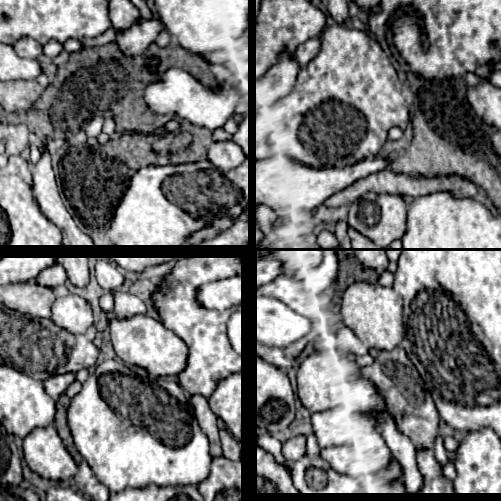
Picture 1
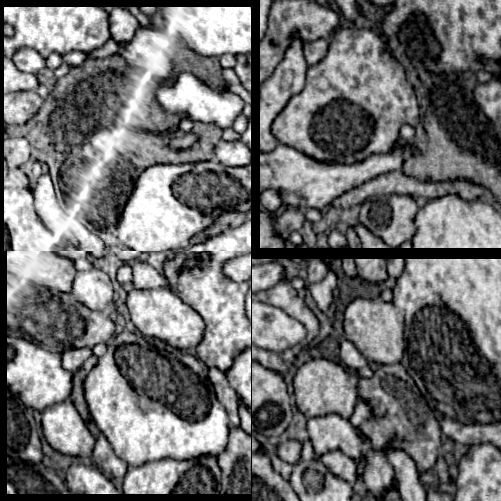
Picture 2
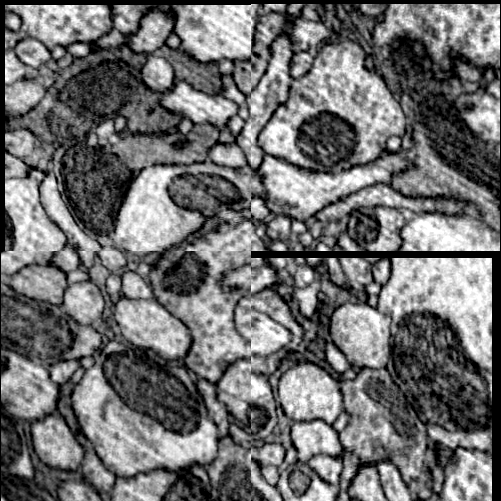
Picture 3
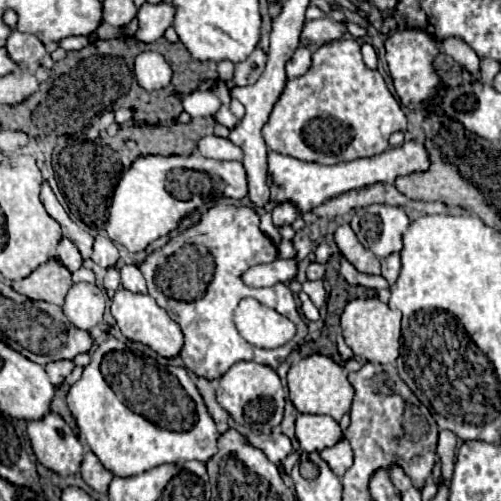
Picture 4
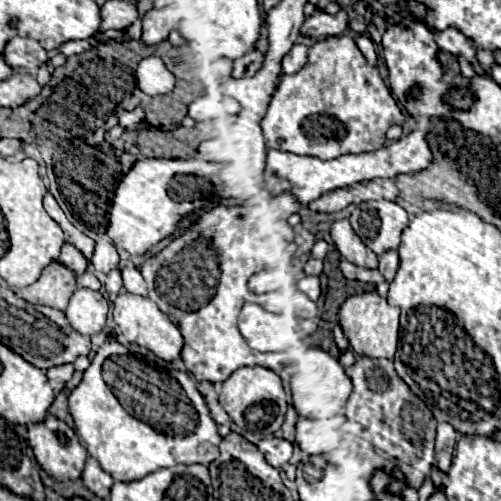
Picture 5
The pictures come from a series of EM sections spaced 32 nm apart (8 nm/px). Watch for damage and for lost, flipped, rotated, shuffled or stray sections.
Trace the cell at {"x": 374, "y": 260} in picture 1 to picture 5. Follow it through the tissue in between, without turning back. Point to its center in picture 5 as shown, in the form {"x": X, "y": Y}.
{"x": 348, "y": 243}

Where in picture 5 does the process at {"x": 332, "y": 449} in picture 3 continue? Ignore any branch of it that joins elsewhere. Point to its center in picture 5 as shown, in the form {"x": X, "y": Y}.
{"x": 317, "y": 436}

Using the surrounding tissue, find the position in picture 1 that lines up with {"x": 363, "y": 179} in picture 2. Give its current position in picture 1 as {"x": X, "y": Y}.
{"x": 353, "y": 180}

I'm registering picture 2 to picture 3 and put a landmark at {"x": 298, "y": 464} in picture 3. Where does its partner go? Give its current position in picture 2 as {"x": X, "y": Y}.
{"x": 312, "y": 459}

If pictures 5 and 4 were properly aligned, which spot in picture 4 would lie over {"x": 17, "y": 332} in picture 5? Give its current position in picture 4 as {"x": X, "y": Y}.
{"x": 15, "y": 327}

